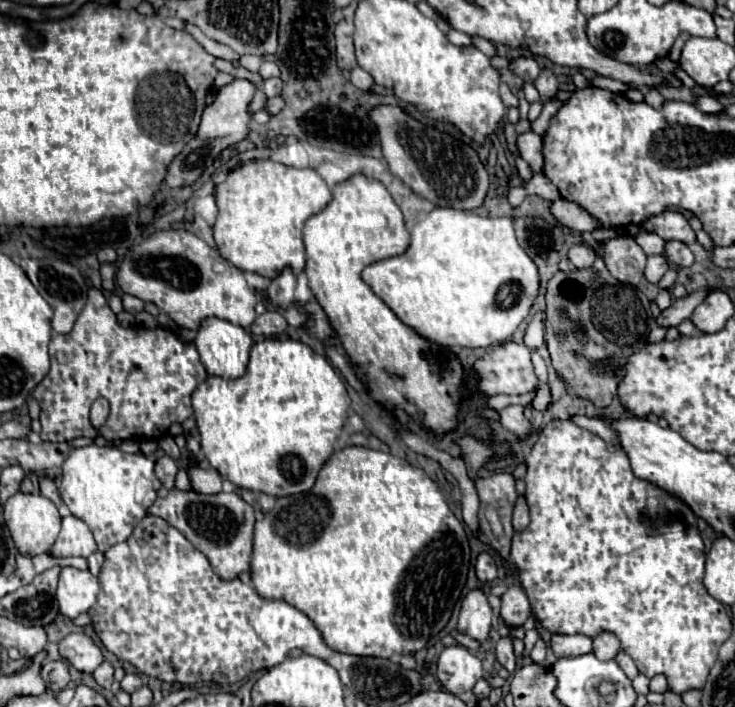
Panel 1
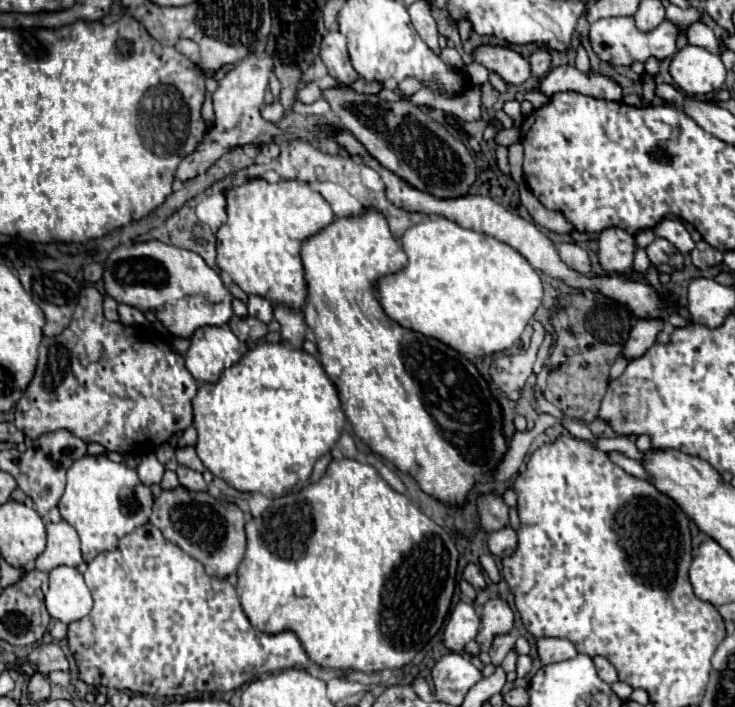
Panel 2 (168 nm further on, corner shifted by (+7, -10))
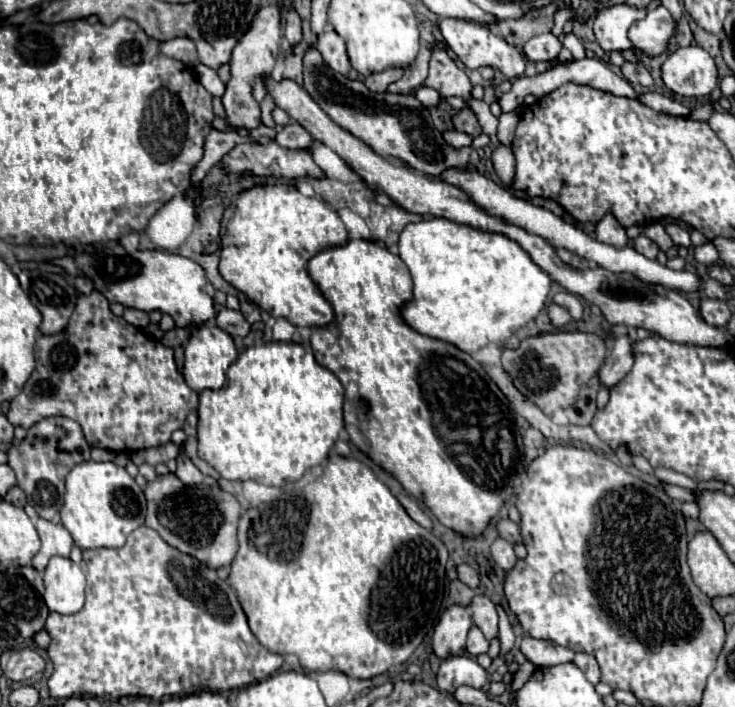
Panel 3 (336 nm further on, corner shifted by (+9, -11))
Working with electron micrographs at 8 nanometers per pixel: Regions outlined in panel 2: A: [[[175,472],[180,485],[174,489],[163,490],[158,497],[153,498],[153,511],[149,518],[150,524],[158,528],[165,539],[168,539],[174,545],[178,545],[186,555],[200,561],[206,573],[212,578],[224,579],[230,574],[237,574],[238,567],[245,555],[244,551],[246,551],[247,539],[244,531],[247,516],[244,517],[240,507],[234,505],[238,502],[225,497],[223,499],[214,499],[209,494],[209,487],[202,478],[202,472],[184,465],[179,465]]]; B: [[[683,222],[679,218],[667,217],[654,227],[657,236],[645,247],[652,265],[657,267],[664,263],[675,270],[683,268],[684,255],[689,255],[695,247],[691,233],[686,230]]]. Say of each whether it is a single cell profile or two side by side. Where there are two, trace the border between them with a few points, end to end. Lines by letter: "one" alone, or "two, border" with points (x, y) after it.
A: two, border (180, 485), (182, 484), (190, 490), (208, 491)
B: two, border (656, 236), (667, 238), (684, 254)

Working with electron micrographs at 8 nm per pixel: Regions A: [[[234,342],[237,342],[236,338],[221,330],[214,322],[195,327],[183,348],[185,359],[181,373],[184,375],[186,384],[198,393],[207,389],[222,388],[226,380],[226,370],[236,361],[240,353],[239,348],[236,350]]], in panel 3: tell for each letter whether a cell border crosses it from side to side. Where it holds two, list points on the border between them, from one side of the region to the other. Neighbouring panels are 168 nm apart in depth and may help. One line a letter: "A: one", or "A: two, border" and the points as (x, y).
A: one

